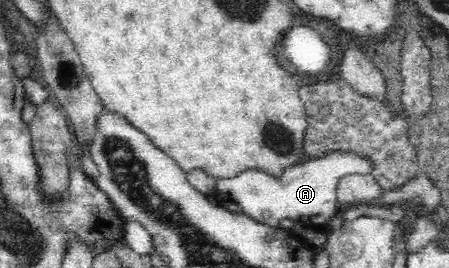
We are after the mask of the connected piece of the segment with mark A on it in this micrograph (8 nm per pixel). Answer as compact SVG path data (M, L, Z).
M330 152L322 158L310 158L292 165L280 177L250 169L232 178L218 179L215 193L218 204L271 227L278 227L284 218L306 227L321 227L340 214L341 205L337 202L339 180L350 174L372 174L371 162L353 152Z

